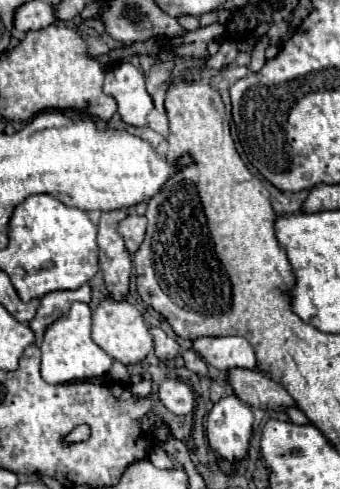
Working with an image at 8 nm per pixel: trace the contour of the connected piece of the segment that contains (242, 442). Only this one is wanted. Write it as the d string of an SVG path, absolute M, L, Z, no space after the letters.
M236 395L220 399L206 423L206 437L210 449L228 461L240 461L248 455L252 437L252 409Z

